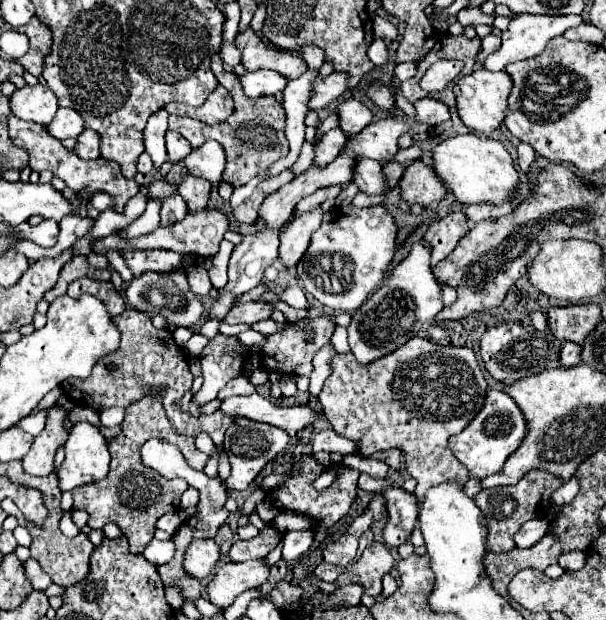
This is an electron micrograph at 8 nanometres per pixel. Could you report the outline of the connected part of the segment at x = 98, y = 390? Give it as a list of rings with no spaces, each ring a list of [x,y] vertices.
[[[127,308],[123,314],[115,316],[113,324],[117,326],[117,330],[121,334],[119,348],[115,352],[99,358],[99,362],[95,364],[93,372],[87,378],[83,378],[83,380],[67,378],[61,384],[63,394],[69,396],[75,404],[83,402],[89,408],[103,412],[105,408],[111,408],[111,406],[125,406],[127,408],[131,402],[141,400],[151,390],[162,388],[164,393],[162,405],[171,426],[179,434],[197,436],[199,432],[207,432],[215,444],[223,442],[227,428],[233,426],[231,417],[217,410],[212,414],[203,414],[199,418],[195,418],[195,416],[189,416],[189,412],[182,410],[175,402],[179,401],[177,396],[180,393],[184,395],[187,390],[191,390],[191,382],[193,382],[193,376],[189,372],[189,364],[187,364],[187,356],[185,356],[183,348],[175,346],[173,338],[163,340],[161,332],[151,324],[151,318],[147,314],[135,310],[135,308]]]

